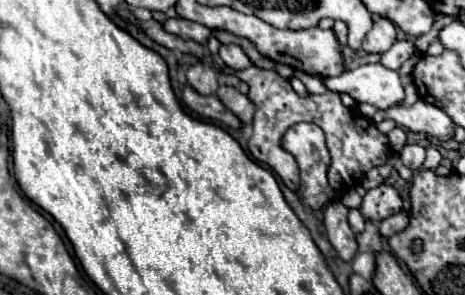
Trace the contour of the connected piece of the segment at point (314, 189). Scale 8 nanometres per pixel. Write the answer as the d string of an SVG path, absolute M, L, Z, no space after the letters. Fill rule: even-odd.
M300 122L300 124L294 124L286 130L286 134L282 136L282 148L286 152L290 152L298 166L300 166L300 202L310 208L310 210L320 210L322 206L326 206L328 202L336 200L336 190L332 190L328 186L328 180L326 180L326 172L328 172L328 166L330 166L330 154L328 154L328 148L326 148L326 142L324 142L324 132L312 124L312 122Z

